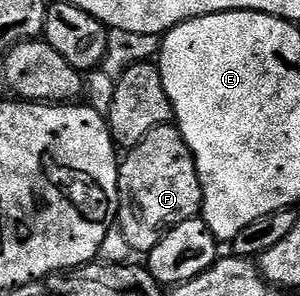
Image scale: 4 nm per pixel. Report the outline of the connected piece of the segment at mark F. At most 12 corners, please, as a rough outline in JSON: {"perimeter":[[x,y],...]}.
{"perimeter":[[174,123],[122,157],[117,227],[132,253],[196,219],[203,191]]}

